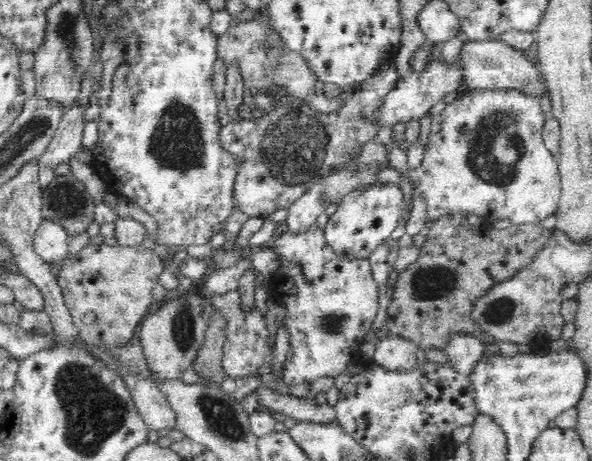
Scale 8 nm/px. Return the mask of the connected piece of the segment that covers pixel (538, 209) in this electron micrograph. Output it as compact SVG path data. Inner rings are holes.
M467 89L461 96L457 97L451 104L433 118L431 124L431 134L427 140L427 149L424 150L424 157L421 164L415 170L408 170L410 181L412 182L412 190L415 190L421 197L423 204L426 206L426 215L428 220L440 219L441 216L451 215L452 213L462 214L464 217L477 214L489 222L497 222L501 218L511 217L512 223L516 225L521 223L540 224L540 222L548 216L555 215L559 202L561 200L561 175L559 165L556 158L545 145L542 138L542 130L545 126L547 117L543 114L539 100L532 96L527 96L522 92L507 89Z

